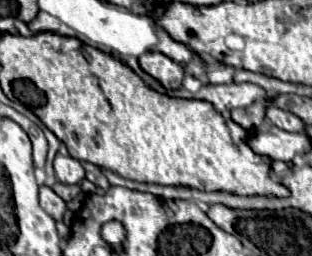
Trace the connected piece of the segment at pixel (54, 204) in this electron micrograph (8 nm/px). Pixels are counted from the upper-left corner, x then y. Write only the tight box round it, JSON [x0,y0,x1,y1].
[39,186,67,220]

